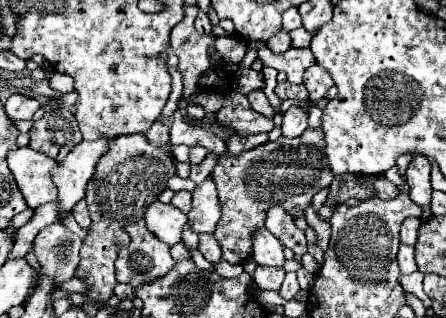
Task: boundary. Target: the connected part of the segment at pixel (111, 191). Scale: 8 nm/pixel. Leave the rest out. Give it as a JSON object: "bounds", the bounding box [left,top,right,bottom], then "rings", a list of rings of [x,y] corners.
{"bounds":[75,134,173,302],"rings":[[[143,134],[117,136],[113,142],[109,142],[109,150],[101,156],[101,162],[97,162],[95,174],[89,180],[85,192],[85,202],[89,206],[93,222],[89,226],[89,236],[83,242],[81,262],[75,276],[89,284],[91,290],[89,294],[85,294],[87,298],[105,302],[113,296],[113,286],[117,284],[113,262],[117,260],[119,248],[129,244],[129,238],[123,228],[143,219],[147,206],[159,196],[159,192],[165,190],[167,180],[173,174],[173,158],[161,148],[149,144]]]}

